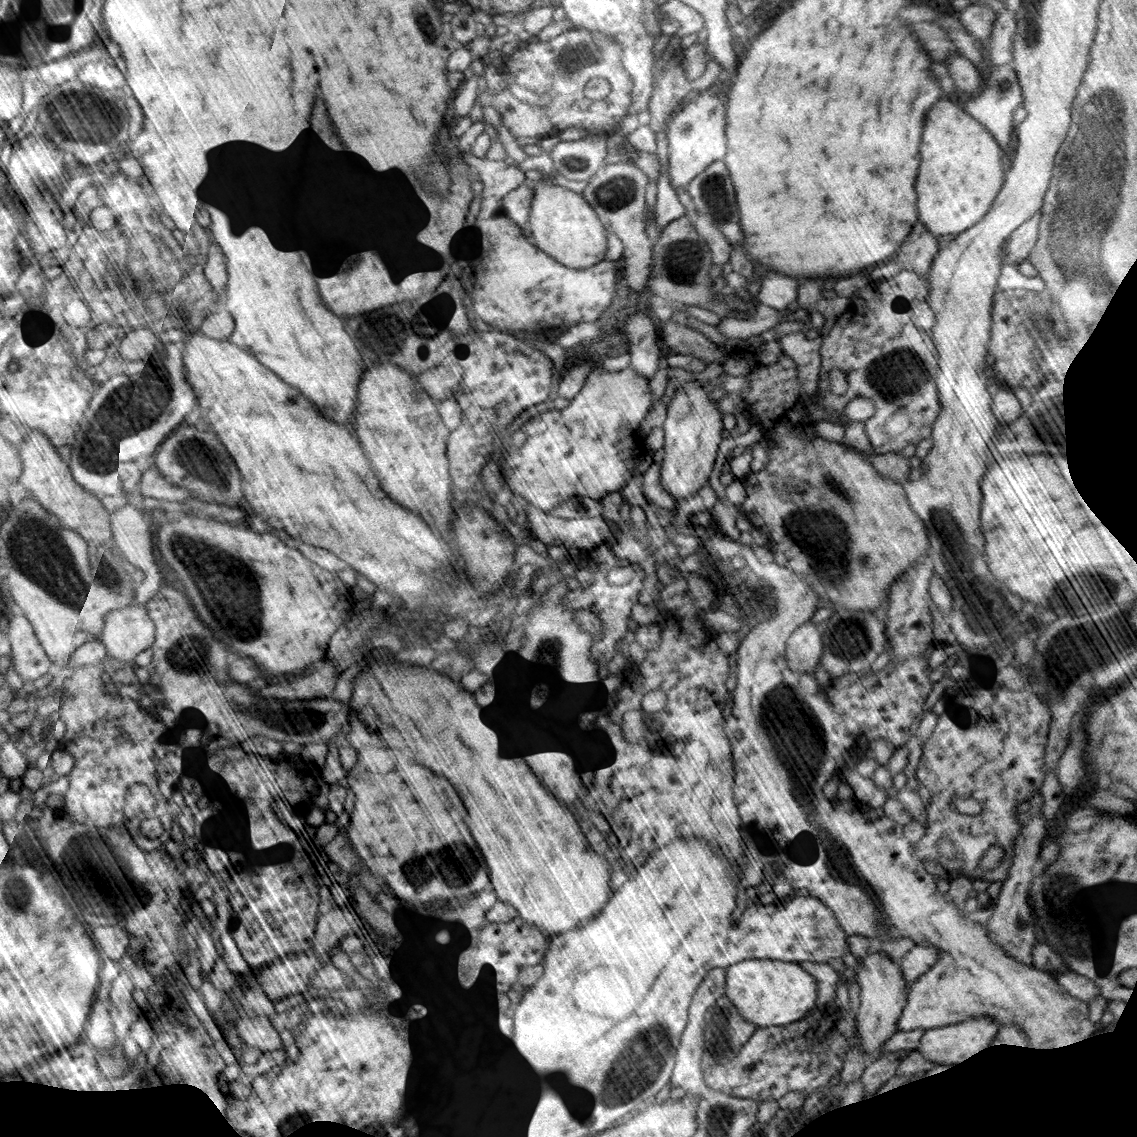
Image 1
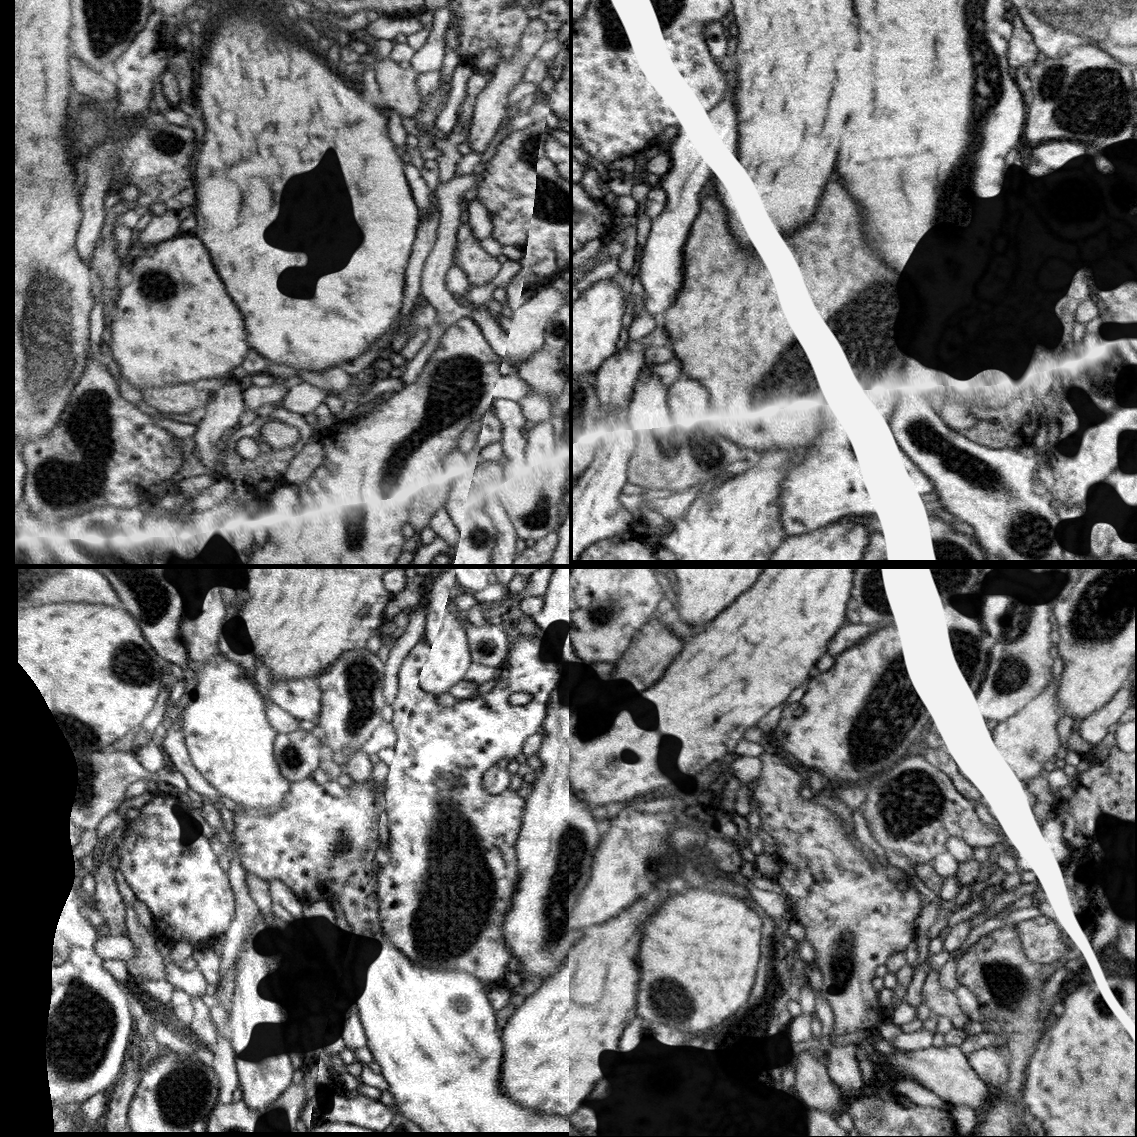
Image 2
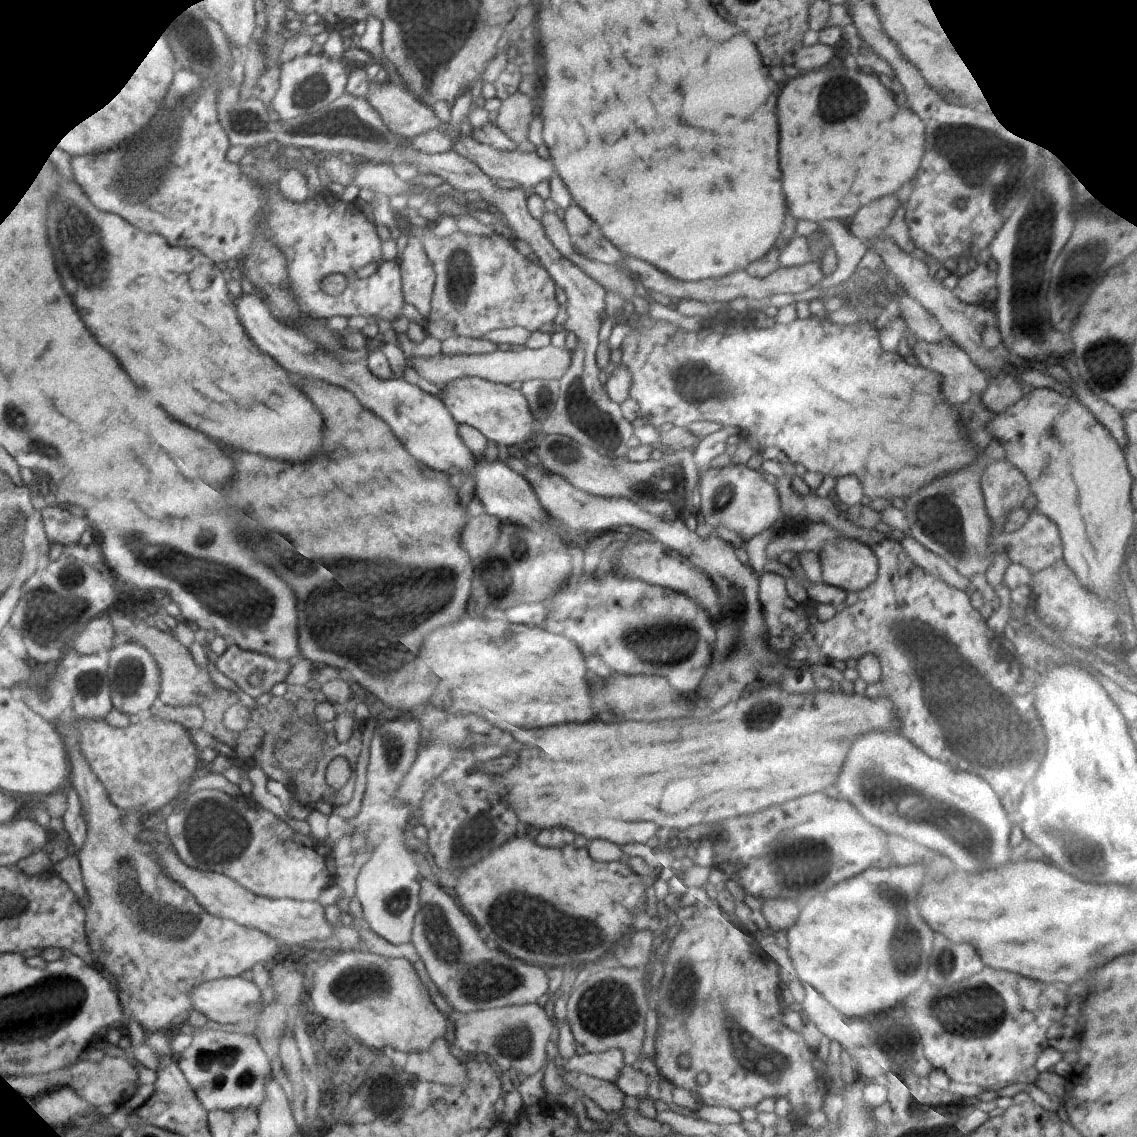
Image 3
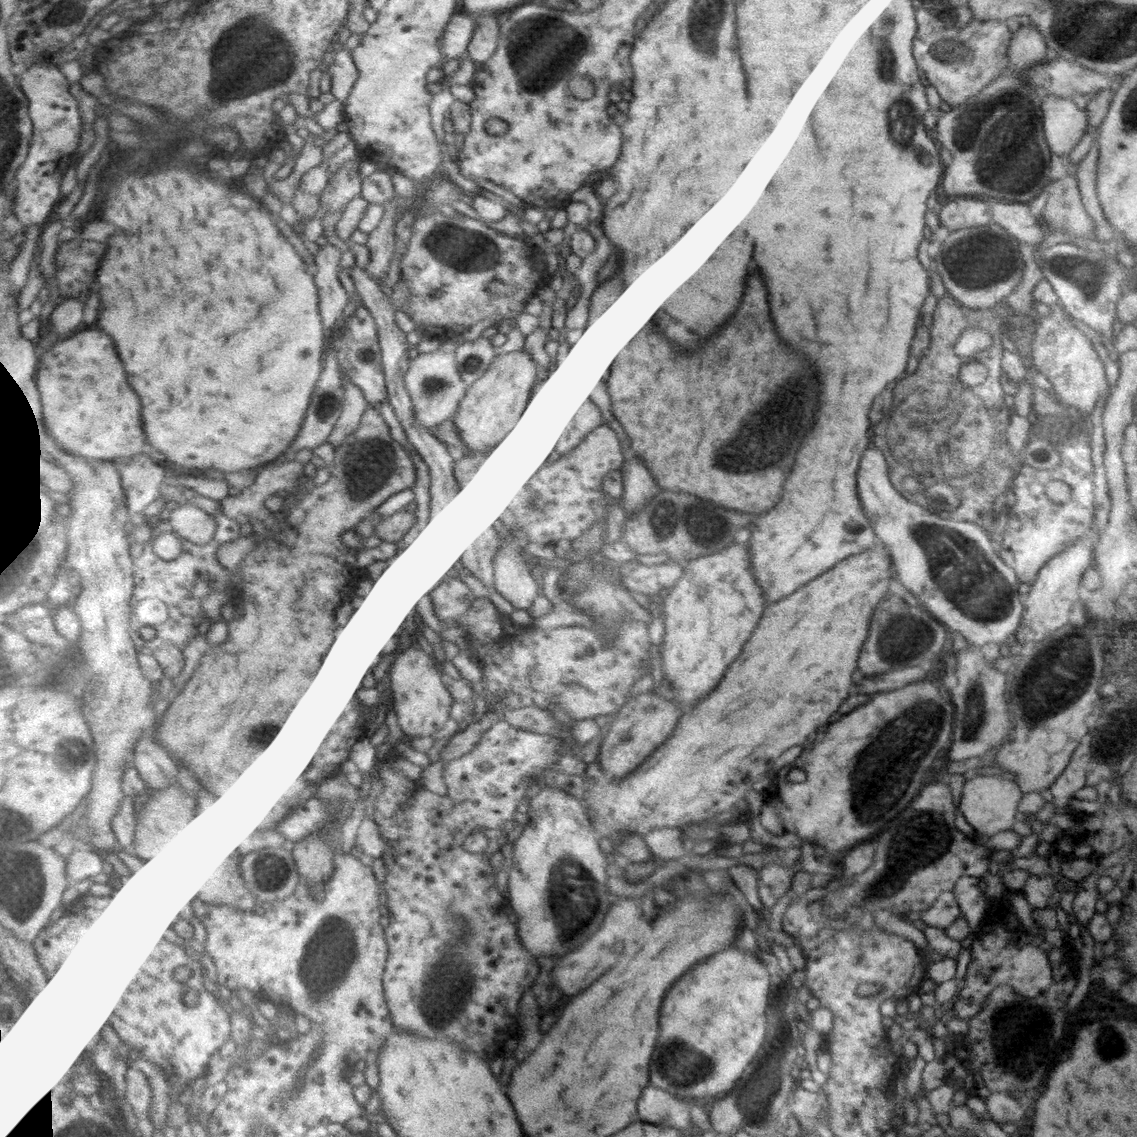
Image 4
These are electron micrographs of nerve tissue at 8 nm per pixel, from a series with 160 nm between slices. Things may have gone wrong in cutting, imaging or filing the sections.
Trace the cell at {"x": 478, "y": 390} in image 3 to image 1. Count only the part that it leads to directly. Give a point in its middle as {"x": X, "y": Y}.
{"x": 564, "y": 226}

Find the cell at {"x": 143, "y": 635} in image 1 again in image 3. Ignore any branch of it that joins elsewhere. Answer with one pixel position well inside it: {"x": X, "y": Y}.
{"x": 516, "y": 1037}

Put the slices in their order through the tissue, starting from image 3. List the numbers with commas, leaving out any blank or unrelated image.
3, 2, 4, 1

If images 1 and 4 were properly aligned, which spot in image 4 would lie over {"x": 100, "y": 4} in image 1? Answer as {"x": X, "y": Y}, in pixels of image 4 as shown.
{"x": 940, "y": 145}

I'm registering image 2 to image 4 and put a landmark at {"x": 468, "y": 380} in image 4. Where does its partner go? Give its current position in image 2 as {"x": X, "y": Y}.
{"x": 550, "y": 338}

